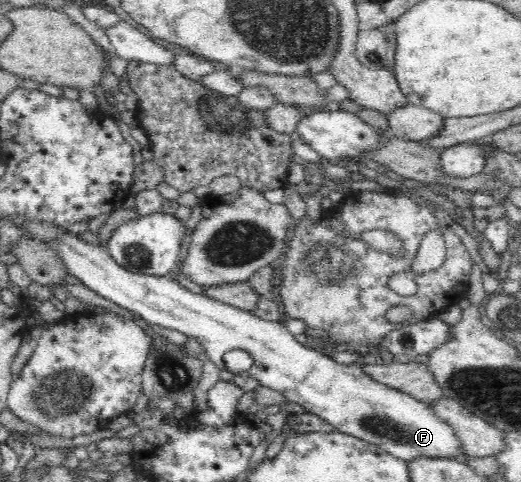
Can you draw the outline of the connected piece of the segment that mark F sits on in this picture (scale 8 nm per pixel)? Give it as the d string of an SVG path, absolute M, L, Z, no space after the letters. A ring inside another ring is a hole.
M37 220L26 222L22 227L26 227L26 231L32 233L33 239L43 240L43 242L58 249L58 253L64 257L66 267L70 269L70 274L77 277L90 290L114 302L121 308L140 314L150 325L160 325L178 330L188 337L195 338L202 348L208 351L208 358L220 369L226 369L224 354L238 349L247 352L252 357L253 363L246 374L259 380L260 385L273 388L281 392L291 402L304 406L308 412L328 421L328 424L335 426L336 430L343 432L344 435L375 445L380 448L380 451L386 452L396 459L404 460L404 463L414 463L418 459L452 460L452 458L464 458L467 455L465 444L463 444L459 434L456 433L456 429L448 421L436 415L431 403L421 401L418 397L412 396L412 393L389 387L387 384L374 380L361 367L353 364L340 364L327 355L321 354L315 348L310 348L308 344L300 344L282 323L261 319L253 313L216 300L208 294L198 294L166 275L148 276L130 272L122 268L108 250L88 244L79 235L72 234L68 230L59 230L51 224L39 224Z

